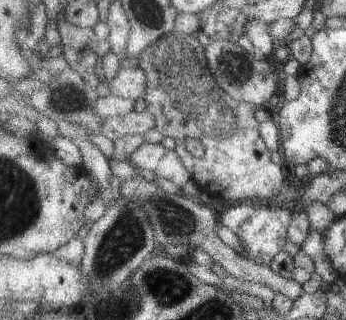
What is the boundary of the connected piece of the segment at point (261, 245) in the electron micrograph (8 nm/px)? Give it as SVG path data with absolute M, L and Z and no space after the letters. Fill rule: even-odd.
M244 201L244 203L226 203L217 210L220 222L240 239L241 248L237 249L239 255L261 265L270 265L274 257L284 251L288 241L288 229L291 228L293 219L293 211L290 208Z

